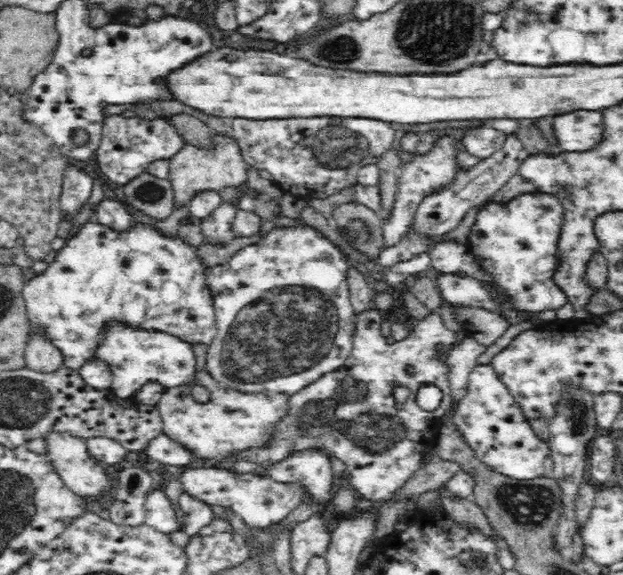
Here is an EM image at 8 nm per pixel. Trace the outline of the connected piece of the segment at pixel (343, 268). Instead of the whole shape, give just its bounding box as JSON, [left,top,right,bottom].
[207,221,356,394]

